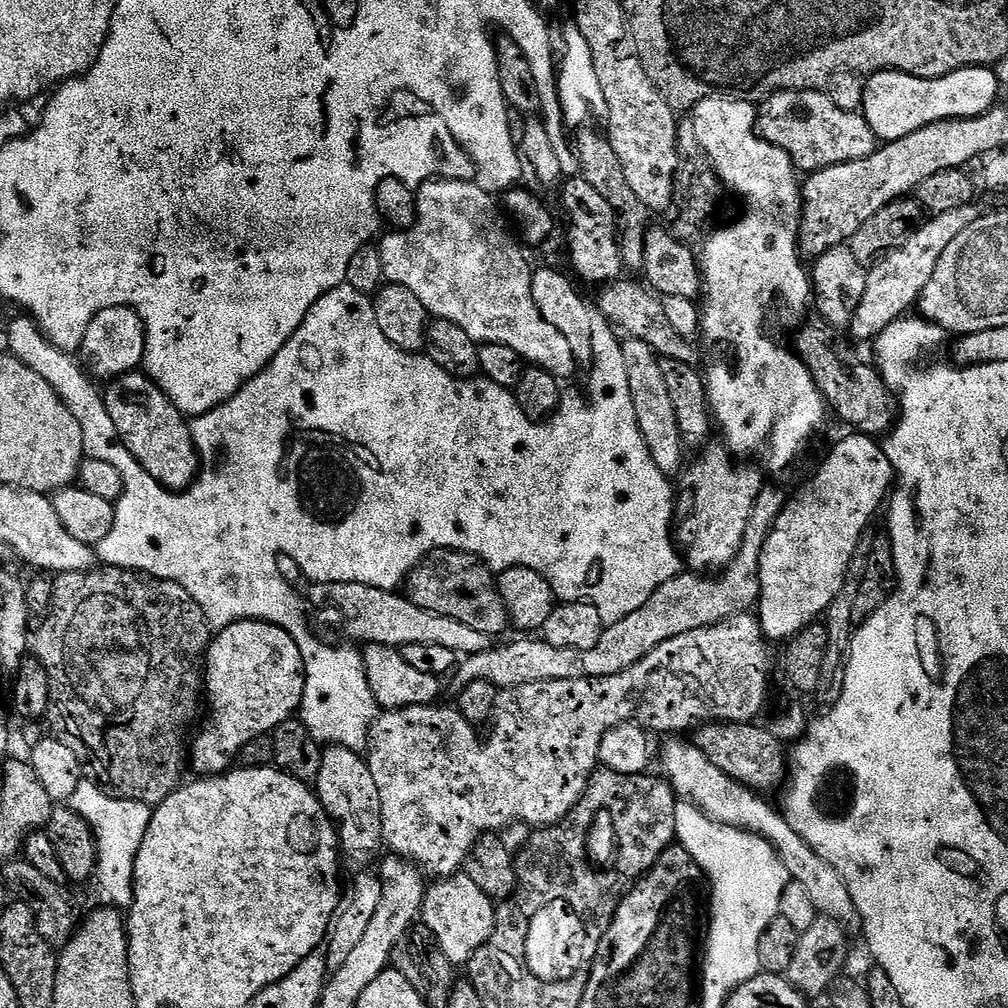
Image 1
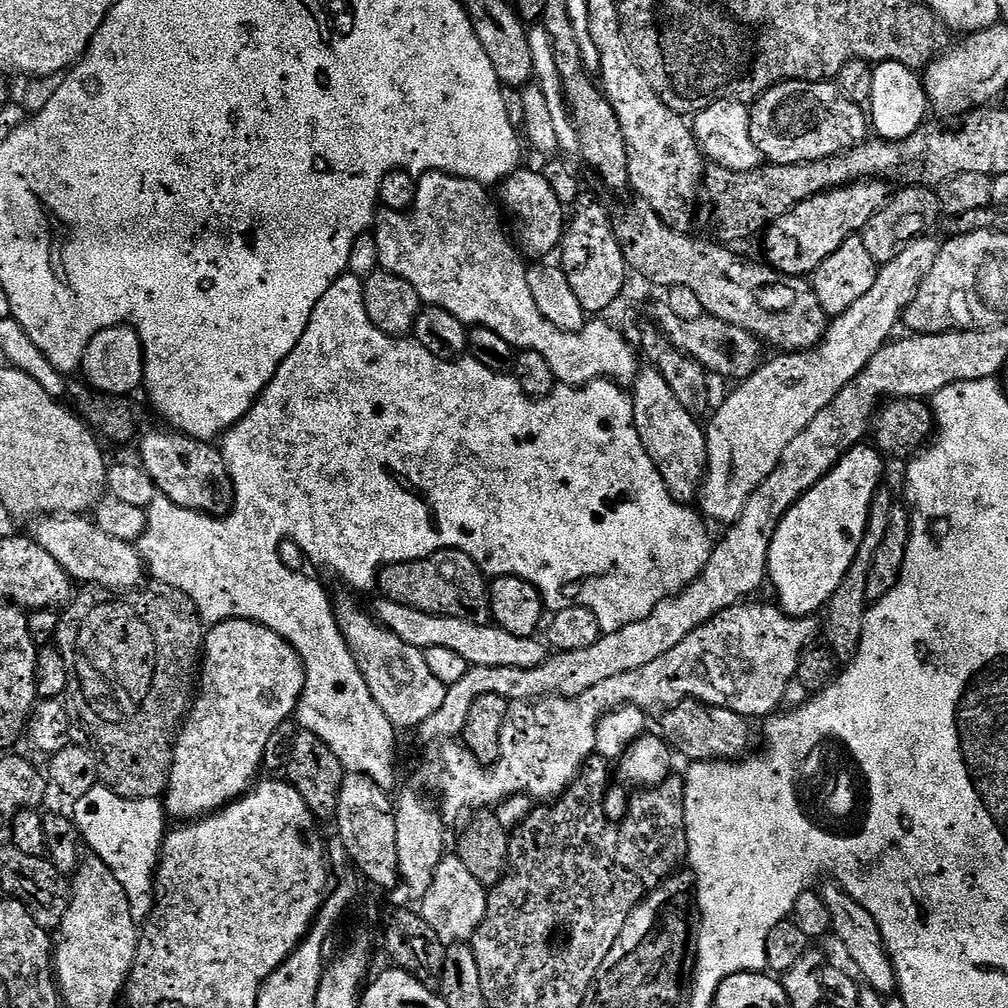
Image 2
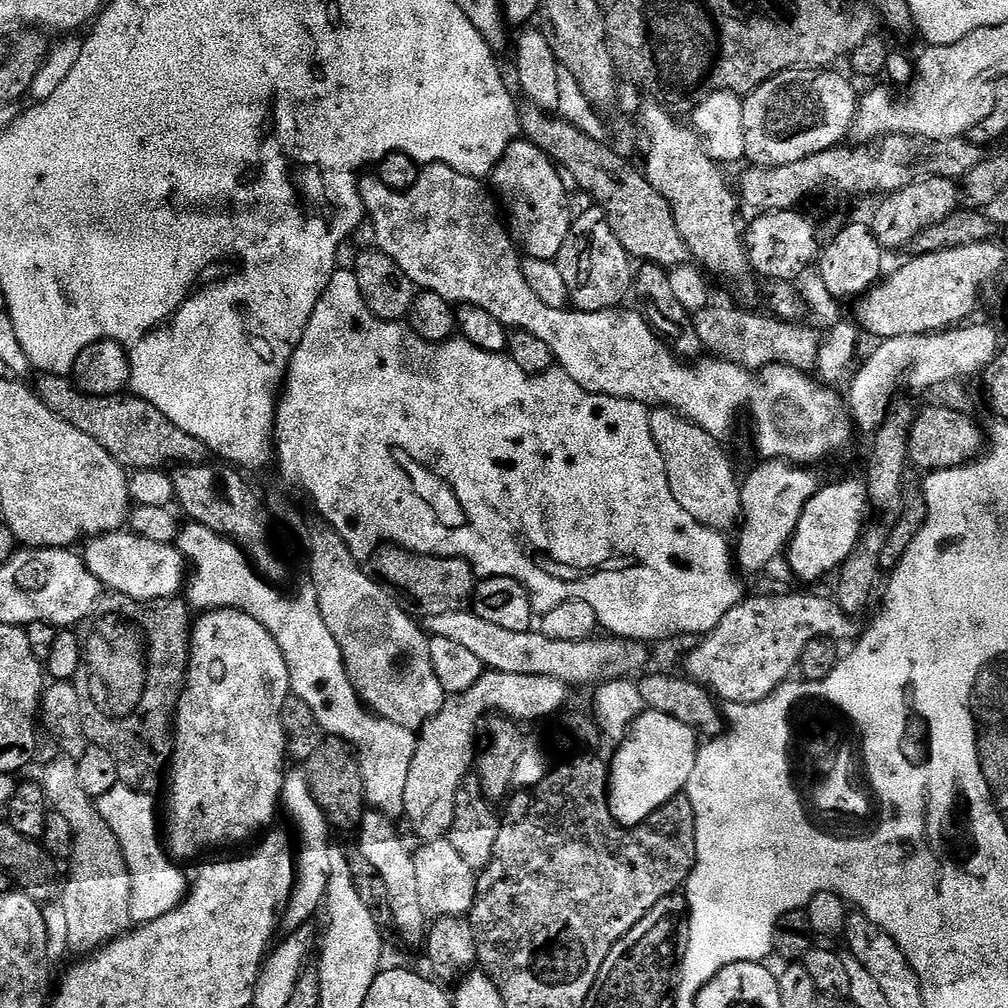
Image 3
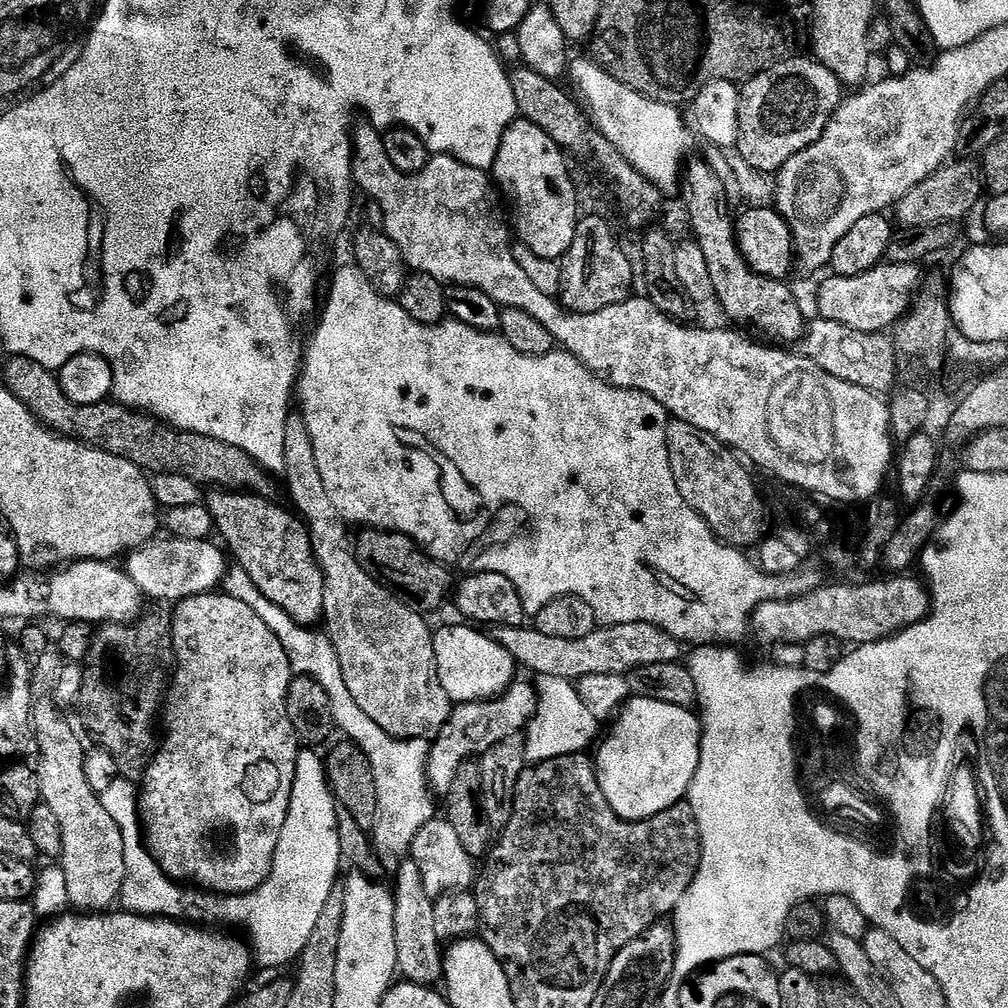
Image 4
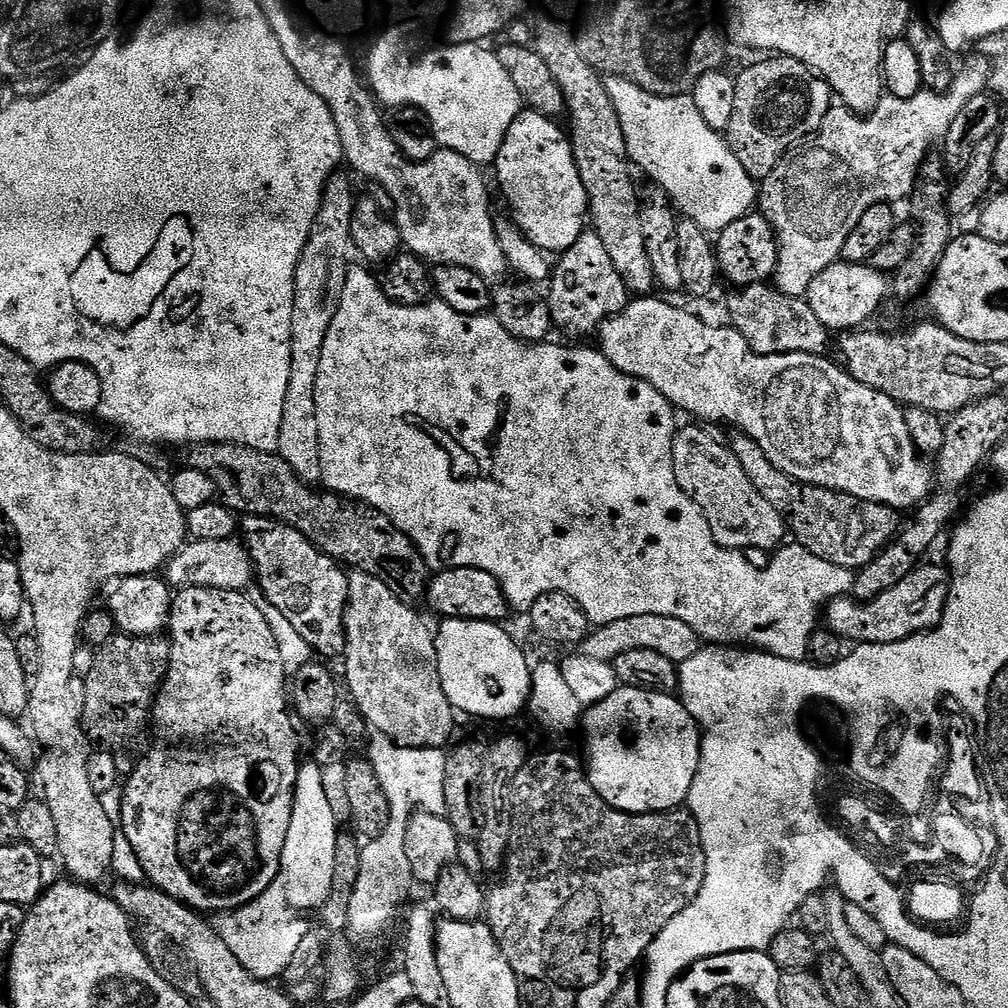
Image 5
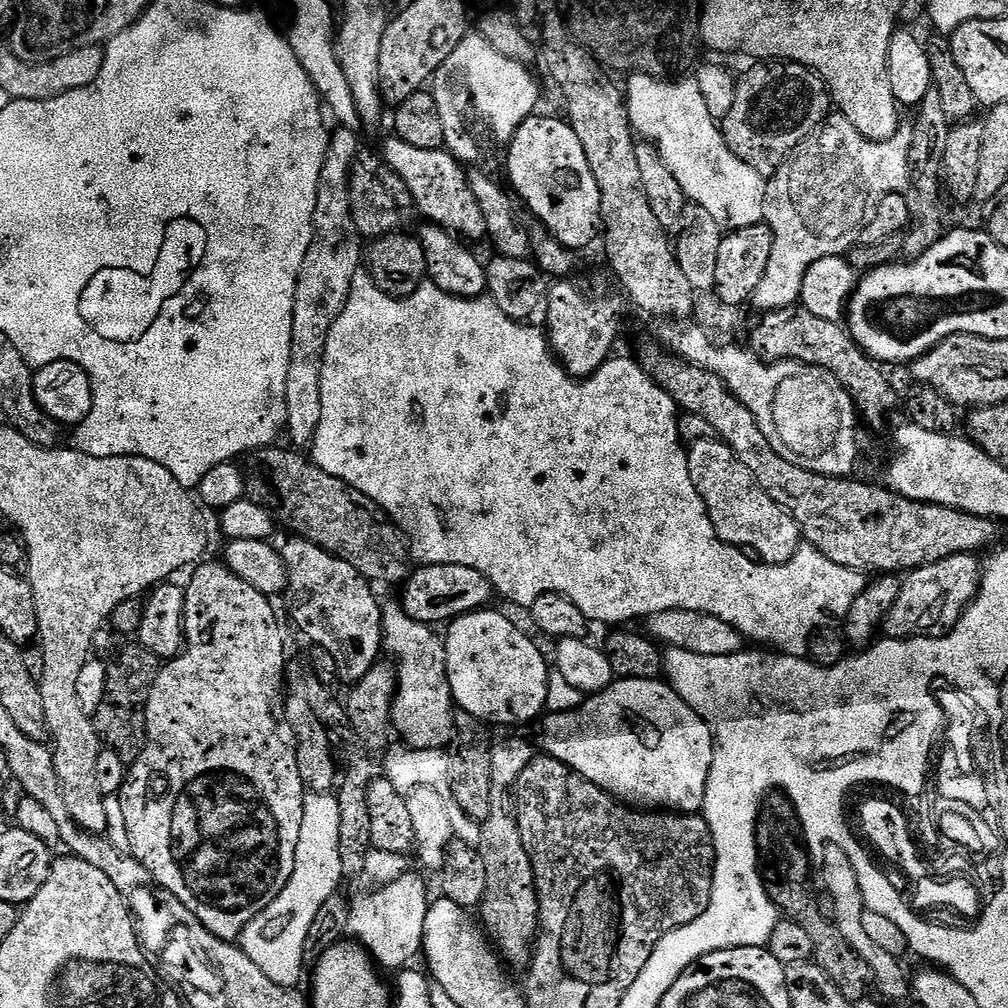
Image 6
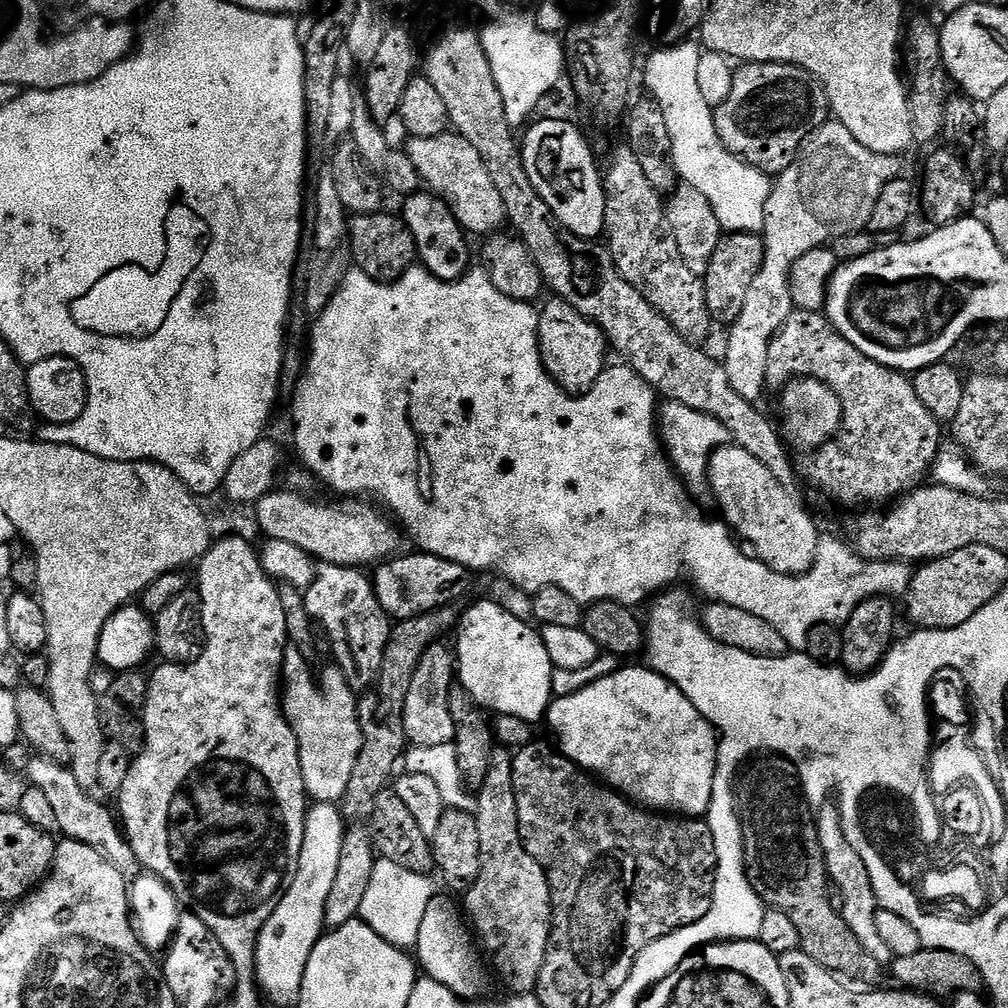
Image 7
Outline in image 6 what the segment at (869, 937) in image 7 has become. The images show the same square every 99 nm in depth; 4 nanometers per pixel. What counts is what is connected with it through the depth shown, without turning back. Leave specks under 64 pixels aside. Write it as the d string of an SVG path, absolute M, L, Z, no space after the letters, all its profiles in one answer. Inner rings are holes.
M832 850L824 860L824 884L826 894L834 898L834 923L836 928L846 938L846 942L870 966L875 991L880 991L892 1004L900 1004L910 996L910 980L904 977L904 968L901 961L894 954L886 954L886 950L881 950L866 934L866 929L862 923L862 914L865 912L864 899L862 898L862 886L858 886L858 878L850 866L850 862L839 850Z

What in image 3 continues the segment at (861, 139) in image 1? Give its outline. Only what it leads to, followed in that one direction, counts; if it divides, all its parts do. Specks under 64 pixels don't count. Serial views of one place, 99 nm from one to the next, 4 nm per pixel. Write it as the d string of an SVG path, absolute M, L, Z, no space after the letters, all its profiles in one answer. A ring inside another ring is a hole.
M791 68L785 72L779 72L774 78L770 78L766 82L762 82L762 86L758 86L753 92L747 93L743 97L744 109L742 110L742 126L746 134L746 150L744 151L747 163L758 168L773 168L774 166L786 166L790 162L802 162L802 158L810 158L819 152L825 152L831 148L843 145L844 139L849 139L852 126L856 122L856 114L858 111L858 91L840 72L832 72L836 70L821 70L819 68Z

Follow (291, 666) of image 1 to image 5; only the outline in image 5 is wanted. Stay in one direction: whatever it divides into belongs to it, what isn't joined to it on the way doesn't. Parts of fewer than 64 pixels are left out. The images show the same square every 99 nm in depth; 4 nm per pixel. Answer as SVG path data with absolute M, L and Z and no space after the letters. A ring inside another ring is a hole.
M186 588L173 599L170 621L172 653L168 663L168 675L165 676L160 691L156 693L156 703L152 710L150 724L154 729L154 735L143 761L145 764L129 780L127 777L122 788L124 805L120 808L119 823L122 825L123 839L125 836L132 847L131 855L144 867L145 877L155 887L201 914L232 912L236 908L246 906L264 893L270 882L274 882L282 862L292 811L296 805L296 783L300 777L302 763L300 744L296 741L296 728L292 725L291 714L288 713L290 680L289 677L284 677L286 662L278 650L274 630L270 630L270 622L266 620L263 607L259 603L256 605L250 597L244 595L248 594L217 588Z

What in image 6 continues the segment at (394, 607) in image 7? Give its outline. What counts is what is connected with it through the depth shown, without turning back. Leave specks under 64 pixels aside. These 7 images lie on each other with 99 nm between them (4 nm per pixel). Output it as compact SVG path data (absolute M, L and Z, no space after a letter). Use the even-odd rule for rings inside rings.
M425 564L416 569L403 581L404 597L402 603L406 614L410 614L410 618L414 618L418 622L429 626L443 625L445 622L456 620L460 616L464 616L467 612L478 612L485 607L484 604L491 596L494 596L492 584L478 570L470 570L470 566L450 566L449 564Z

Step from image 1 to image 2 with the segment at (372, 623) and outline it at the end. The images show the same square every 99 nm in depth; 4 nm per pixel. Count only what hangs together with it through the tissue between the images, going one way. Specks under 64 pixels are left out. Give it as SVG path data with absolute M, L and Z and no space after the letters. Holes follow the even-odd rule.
M380 598L377 601L376 608L374 607L375 615L384 627L398 634L398 638L410 642L410 646L415 648L446 646L446 650L454 650L454 654L462 654L462 658L466 658L466 662L474 668L478 666L529 668L538 666L550 655L549 645L543 639L536 636L518 638L518 634L506 634L506 630L497 628L492 622L475 624L469 620L459 620L449 616L431 616L422 610L396 604L392 600Z

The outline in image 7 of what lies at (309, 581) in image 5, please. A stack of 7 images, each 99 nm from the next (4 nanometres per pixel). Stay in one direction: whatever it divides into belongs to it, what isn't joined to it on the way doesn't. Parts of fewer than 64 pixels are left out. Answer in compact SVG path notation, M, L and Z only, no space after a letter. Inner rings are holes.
M321 563L316 570L314 582L303 593L305 609L317 625L324 627L332 643L335 663L344 673L352 691L360 694L377 683L382 654L386 654L388 639L394 624L382 610L372 581L358 568Z

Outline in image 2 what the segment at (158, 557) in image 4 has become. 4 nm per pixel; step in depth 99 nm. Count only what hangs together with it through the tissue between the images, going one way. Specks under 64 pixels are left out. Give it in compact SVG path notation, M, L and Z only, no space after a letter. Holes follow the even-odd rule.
M45 514L35 521L34 539L38 542L38 546L42 546L42 550L46 550L46 554L50 554L50 558L54 558L54 562L58 562L58 566L64 568L73 581L101 584L104 588L135 589L139 585L136 583L146 576L146 565L140 559L137 549L129 541L107 536L91 519L84 519L88 518L80 514Z

